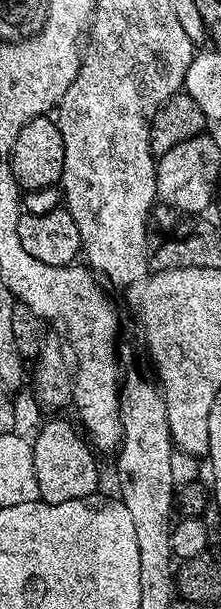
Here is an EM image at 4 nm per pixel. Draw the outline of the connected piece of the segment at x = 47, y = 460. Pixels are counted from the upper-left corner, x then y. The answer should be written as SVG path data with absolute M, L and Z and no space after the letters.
M55 416L39 430L31 442L33 472L37 472L39 497L49 504L61 504L65 500L89 498L99 486L99 466L95 463L96 451L88 444L78 429L74 430L63 416Z

